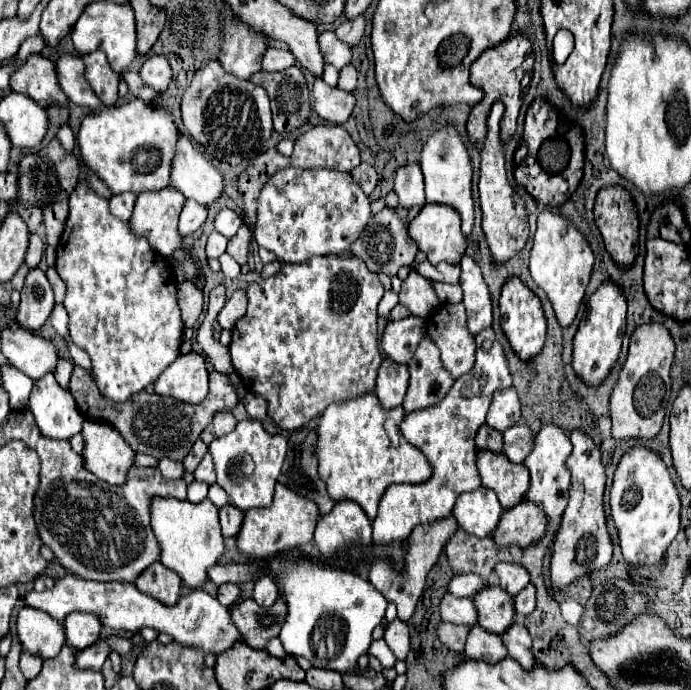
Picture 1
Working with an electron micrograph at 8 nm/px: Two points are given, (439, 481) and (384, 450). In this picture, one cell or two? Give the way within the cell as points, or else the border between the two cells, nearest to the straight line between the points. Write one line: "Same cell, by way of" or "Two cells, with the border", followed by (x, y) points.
Two cells, with the border (383, 495), (391, 485), (399, 485), (401, 483), (421, 484), (432, 476), (431, 464), (426, 456), (424, 456), (424, 453), (415, 449), (402, 436)

